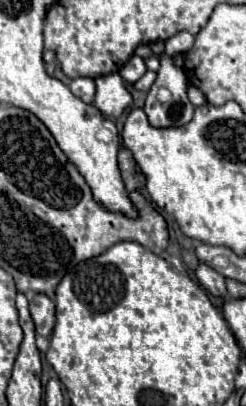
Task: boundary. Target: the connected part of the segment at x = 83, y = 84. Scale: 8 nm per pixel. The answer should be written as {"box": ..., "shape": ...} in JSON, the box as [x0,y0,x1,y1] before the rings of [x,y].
{"box":[70,77,96,103],"shape":[[[78,77],[70,83],[70,91],[80,97],[84,103],[92,103],[94,101],[94,93],[96,93],[96,83],[94,79],[88,77]]]}

